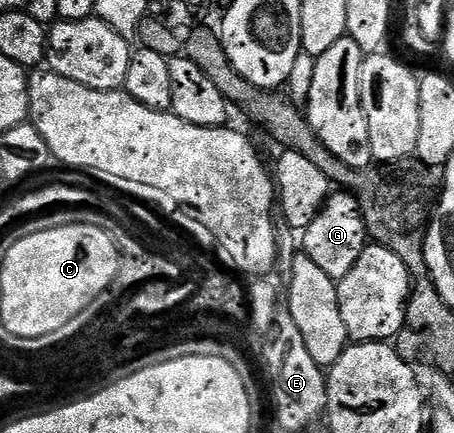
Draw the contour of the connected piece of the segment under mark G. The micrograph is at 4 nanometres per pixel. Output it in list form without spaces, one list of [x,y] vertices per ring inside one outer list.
[[[350,191],[332,192],[313,223],[309,223],[309,227],[301,233],[302,252],[313,259],[313,263],[317,263],[317,267],[321,267],[321,271],[325,271],[325,275],[332,277],[336,283],[349,275],[349,271],[353,271],[353,263],[357,263],[367,244],[369,238],[365,219],[361,215],[358,199]]]

